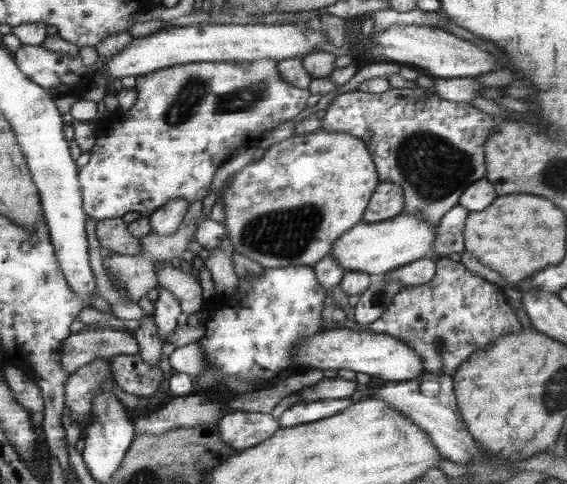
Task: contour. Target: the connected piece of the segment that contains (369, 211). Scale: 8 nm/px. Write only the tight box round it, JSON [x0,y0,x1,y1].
[364,182,404,222]

